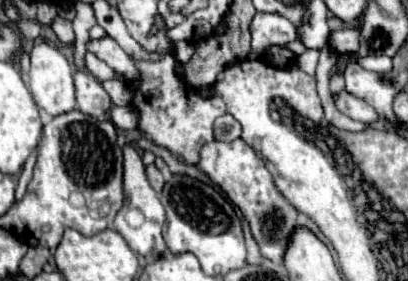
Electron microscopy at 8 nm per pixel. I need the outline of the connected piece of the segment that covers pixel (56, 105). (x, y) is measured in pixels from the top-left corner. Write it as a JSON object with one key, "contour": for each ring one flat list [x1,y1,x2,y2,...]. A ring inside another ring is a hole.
{"contour":[[37,39,31,49,31,91,41,109,49,115,61,115,75,109,75,85,73,85,73,71,67,57,51,43]]}

